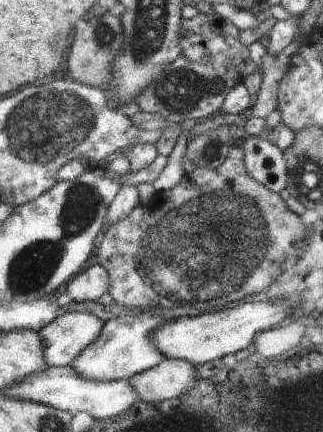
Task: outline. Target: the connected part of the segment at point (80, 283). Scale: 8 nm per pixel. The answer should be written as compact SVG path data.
M99 263L89 266L84 273L78 274L67 286L65 300L87 302L101 298L110 290L111 278L107 278L107 271Z

